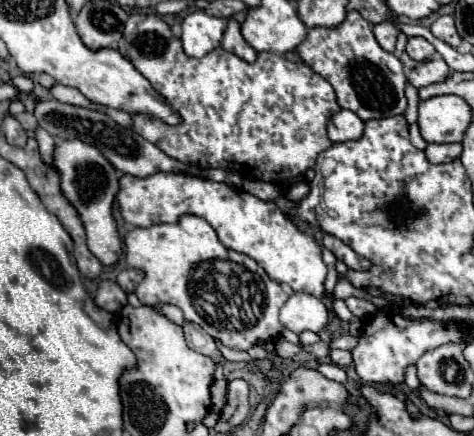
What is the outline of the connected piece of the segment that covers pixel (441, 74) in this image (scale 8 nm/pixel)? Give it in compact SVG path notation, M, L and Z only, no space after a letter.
M436 57L436 59L428 59L424 63L418 63L410 73L408 73L408 81L420 89L424 85L430 83L438 83L440 79L446 79L450 75L450 67L446 65L444 59Z

